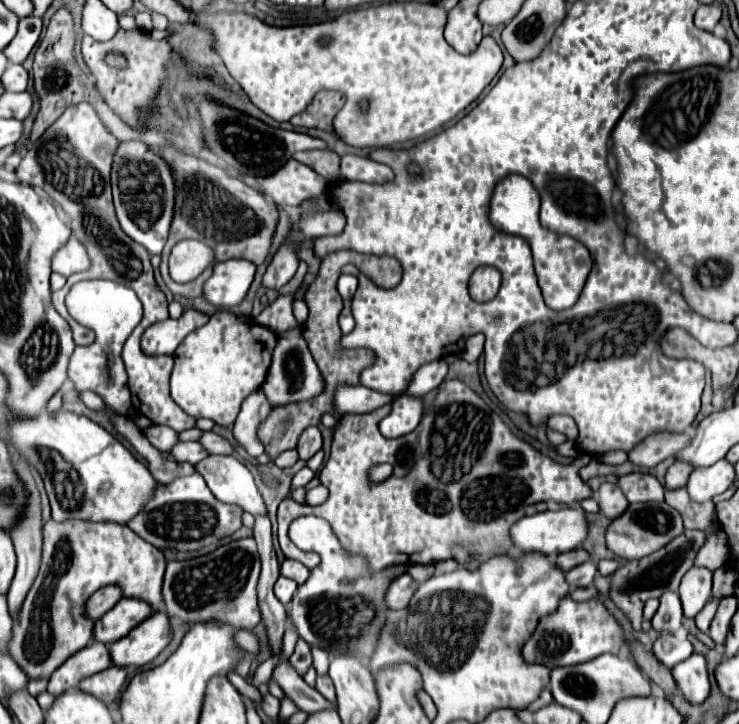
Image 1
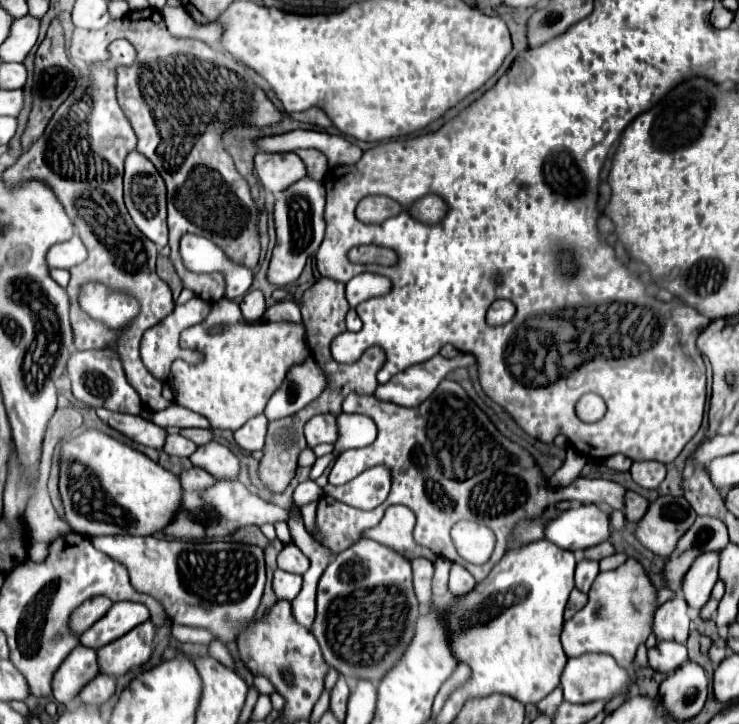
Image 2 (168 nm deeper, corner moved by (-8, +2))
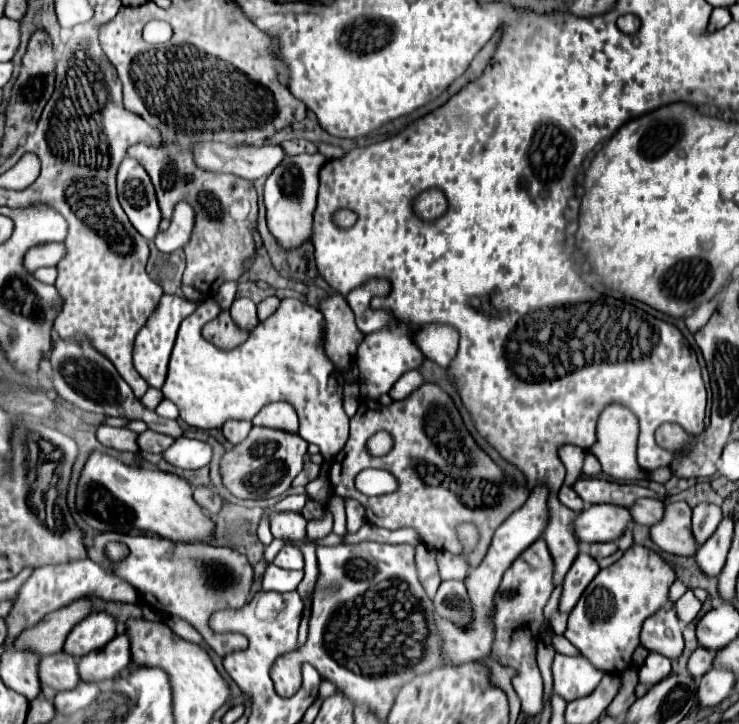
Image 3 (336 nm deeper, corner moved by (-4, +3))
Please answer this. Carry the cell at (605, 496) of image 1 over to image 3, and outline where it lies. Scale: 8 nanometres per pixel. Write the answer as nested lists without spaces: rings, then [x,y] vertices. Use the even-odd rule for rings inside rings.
[[[642,498],[638,500],[632,508],[632,518],[634,522],[638,524],[644,524],[644,526],[652,526],[652,524],[658,524],[664,516],[664,504],[660,500],[652,500],[652,498]]]

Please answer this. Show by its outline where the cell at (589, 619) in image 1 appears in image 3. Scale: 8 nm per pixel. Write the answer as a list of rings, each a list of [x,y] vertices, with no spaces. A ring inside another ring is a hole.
[[[634,544],[612,566],[600,570],[580,596],[568,616],[566,638],[596,666],[610,674],[620,674],[630,666],[632,652],[640,646],[640,628],[644,620],[664,606],[672,606],[668,588],[676,580],[676,572],[656,552]]]

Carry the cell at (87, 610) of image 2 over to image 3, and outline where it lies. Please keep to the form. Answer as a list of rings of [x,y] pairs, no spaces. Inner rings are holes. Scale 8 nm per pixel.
[[[78,600],[70,606],[64,606],[56,612],[50,612],[36,624],[36,628],[30,628],[20,636],[20,648],[32,648],[32,652],[40,652],[40,656],[56,654],[62,650],[64,640],[68,632],[90,614],[90,602]]]

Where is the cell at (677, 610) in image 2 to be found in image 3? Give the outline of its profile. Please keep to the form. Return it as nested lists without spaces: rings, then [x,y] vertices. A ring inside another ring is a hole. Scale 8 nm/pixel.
[[[660,610],[654,616],[650,616],[642,626],[640,644],[648,652],[656,652],[668,656],[670,660],[676,660],[684,648],[682,626],[678,622],[676,610]]]

